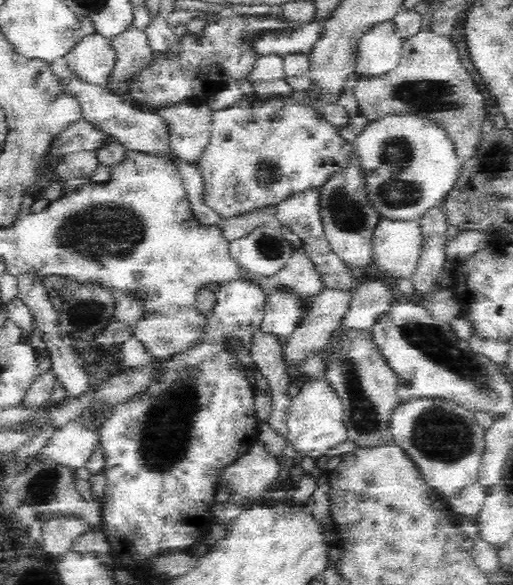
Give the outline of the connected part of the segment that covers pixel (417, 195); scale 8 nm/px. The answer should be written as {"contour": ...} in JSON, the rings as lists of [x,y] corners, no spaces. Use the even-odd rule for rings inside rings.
{"contour":[[[413,114],[390,115],[369,121],[355,140],[355,156],[362,169],[365,199],[380,217],[419,219],[433,207],[442,207],[462,172],[455,144],[433,119]]]}

